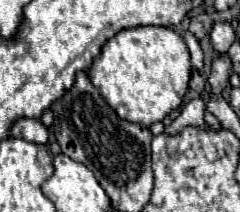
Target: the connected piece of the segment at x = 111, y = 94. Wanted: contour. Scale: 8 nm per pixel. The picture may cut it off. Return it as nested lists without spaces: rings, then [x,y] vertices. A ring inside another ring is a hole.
[[[138,26],[130,30],[120,30],[112,40],[108,40],[100,56],[94,60],[92,68],[88,70],[88,76],[92,84],[98,88],[98,92],[102,94],[102,98],[108,102],[108,106],[122,120],[150,128],[154,122],[164,120],[170,114],[170,110],[180,108],[184,94],[188,92],[190,72],[192,72],[190,52],[182,36],[178,36],[172,28],[166,26]]]

